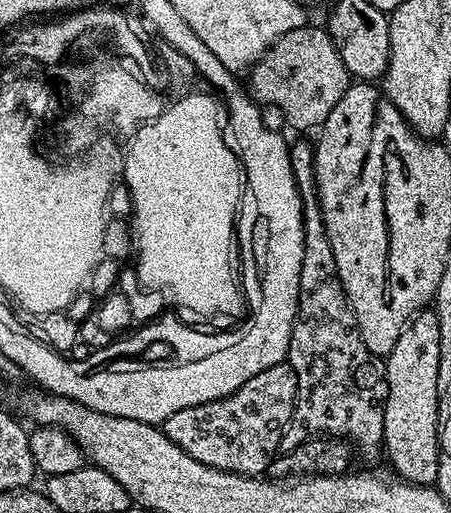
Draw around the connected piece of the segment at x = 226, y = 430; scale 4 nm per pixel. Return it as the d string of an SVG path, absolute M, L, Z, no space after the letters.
M287 361L258 372L242 388L230 396L198 404L194 408L182 408L162 423L164 434L182 452L194 456L202 464L231 474L260 476L281 453L280 441L284 429L292 421L292 409L296 403L296 377L294 368Z

